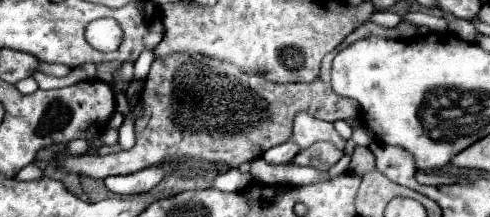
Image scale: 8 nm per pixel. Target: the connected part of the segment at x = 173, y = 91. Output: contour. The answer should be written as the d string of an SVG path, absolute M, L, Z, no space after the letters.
M402 20L396 28L384 28L378 26L374 22L368 22L360 28L356 28L336 50L332 50L330 54L324 56L322 60L322 72L320 78L312 84L274 84L264 80L258 74L246 74L242 70L238 70L236 66L212 60L212 58L202 58L202 56L190 56L190 54L172 54L166 60L154 60L150 74L146 78L144 90L142 90L142 104L144 104L144 112L142 116L136 120L136 144L132 150L128 152L118 152L118 154L108 154L108 156L100 156L94 152L82 154L82 156L68 156L62 162L58 162L60 168L64 168L66 172L76 172L82 176L92 176L92 178L106 178L106 176L116 176L116 174L134 174L140 172L144 168L150 166L160 166L164 162L174 162L174 160L182 160L182 158L192 158L192 160L202 160L202 162L222 162L230 168L238 168L244 162L252 162L254 158L260 158L268 148L284 144L286 140L290 140L290 132L292 132L292 120L298 112L310 112L314 118L320 120L350 120L356 118L360 112L358 102L350 100L350 98L342 98L336 96L332 86L330 86L330 66L334 56L346 48L350 42L364 38L364 36L382 36L382 38L412 38L418 34L418 26Z

